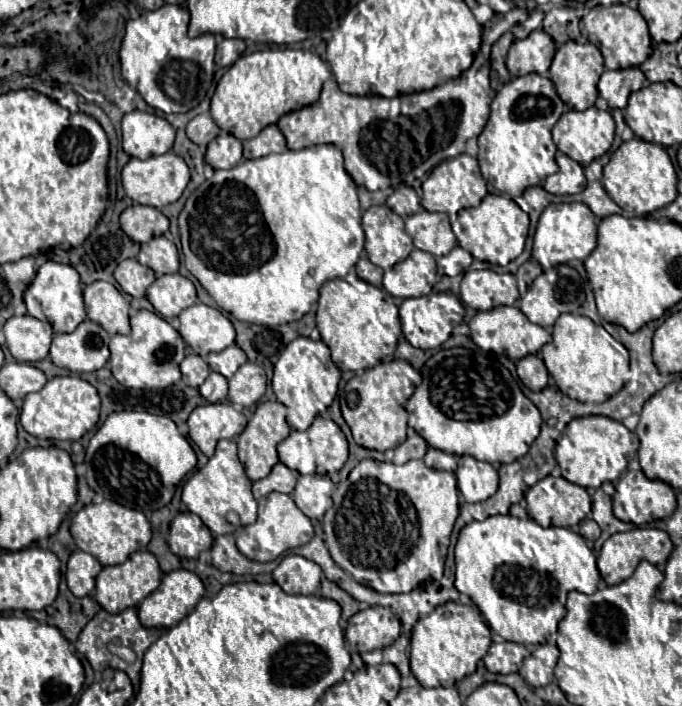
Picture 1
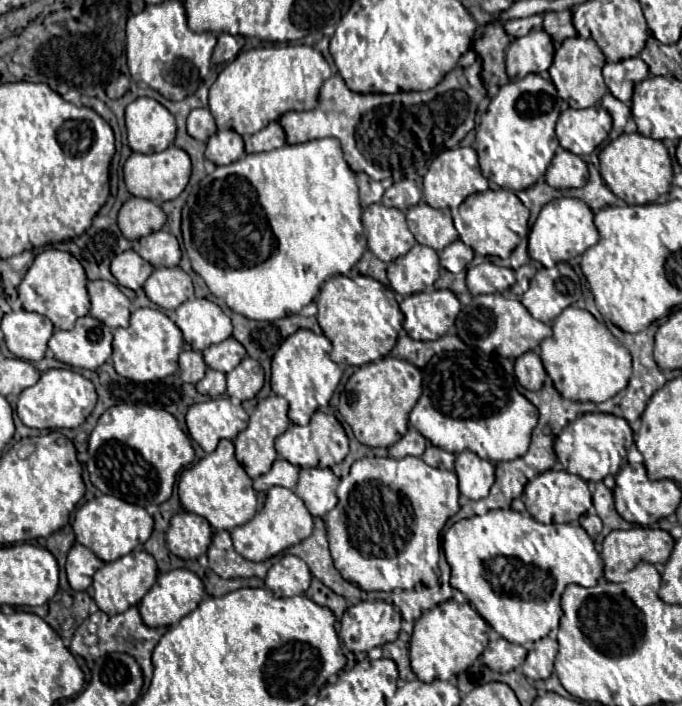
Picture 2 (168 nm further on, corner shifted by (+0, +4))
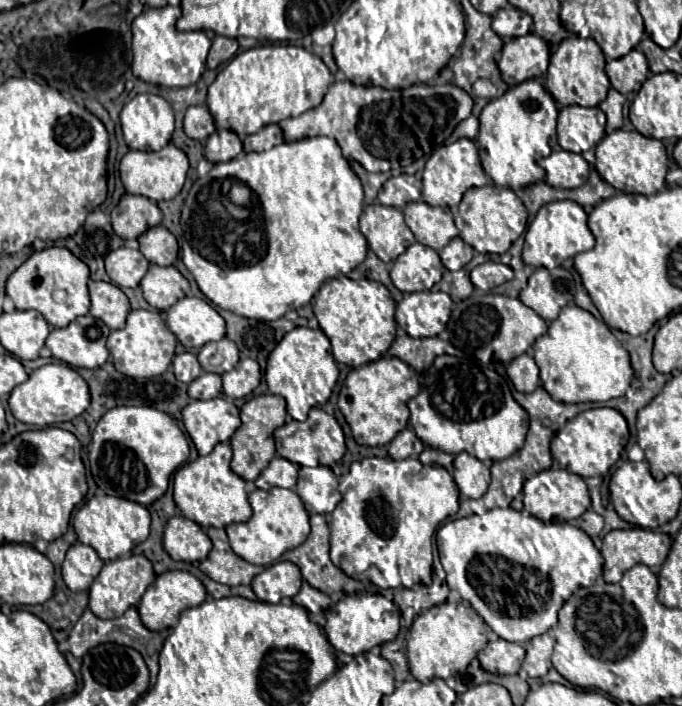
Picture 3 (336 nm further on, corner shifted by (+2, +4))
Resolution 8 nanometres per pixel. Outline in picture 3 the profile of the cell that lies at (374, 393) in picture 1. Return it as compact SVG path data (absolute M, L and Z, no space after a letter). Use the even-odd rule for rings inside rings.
M393 356L353 368L339 392L339 410L351 426L353 438L363 446L387 446L409 420L407 402L419 394L419 376L411 366Z

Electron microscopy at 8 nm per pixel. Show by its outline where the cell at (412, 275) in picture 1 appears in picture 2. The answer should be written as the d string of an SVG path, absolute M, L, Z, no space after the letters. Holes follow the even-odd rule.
M415 244L405 256L389 264L387 276L391 288L403 296L433 290L439 278L439 256L433 248Z

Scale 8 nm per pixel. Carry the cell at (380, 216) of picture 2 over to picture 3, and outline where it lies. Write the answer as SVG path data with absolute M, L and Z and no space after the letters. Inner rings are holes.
M369 204L363 208L361 232L367 238L369 248L383 262L395 260L415 242L413 232L403 220L403 212L381 204Z

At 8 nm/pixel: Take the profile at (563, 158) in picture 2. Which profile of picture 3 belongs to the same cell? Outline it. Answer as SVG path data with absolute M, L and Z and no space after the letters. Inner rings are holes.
M559 150L539 162L545 170L545 180L553 188L579 188L589 176L589 164L583 156Z

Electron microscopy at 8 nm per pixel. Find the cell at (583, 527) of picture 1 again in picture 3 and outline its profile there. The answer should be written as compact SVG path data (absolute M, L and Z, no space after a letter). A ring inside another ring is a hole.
M587 510L583 516L577 518L575 522L583 532L587 532L589 536L597 536L603 528L603 518L599 514L595 514L593 510Z

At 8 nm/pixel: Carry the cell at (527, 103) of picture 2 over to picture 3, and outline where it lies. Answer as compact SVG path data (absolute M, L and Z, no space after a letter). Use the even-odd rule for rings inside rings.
M525 80L517 86L511 86L503 96L487 102L487 106L483 108L483 112L479 116L479 122L481 122L481 126L479 126L479 136L477 136L475 144L477 144L485 174L497 186L517 190L517 188L535 184L545 176L545 170L539 166L539 160L549 156L553 150L551 140L555 136L555 126L557 126L557 104L543 84L539 84L537 80Z

